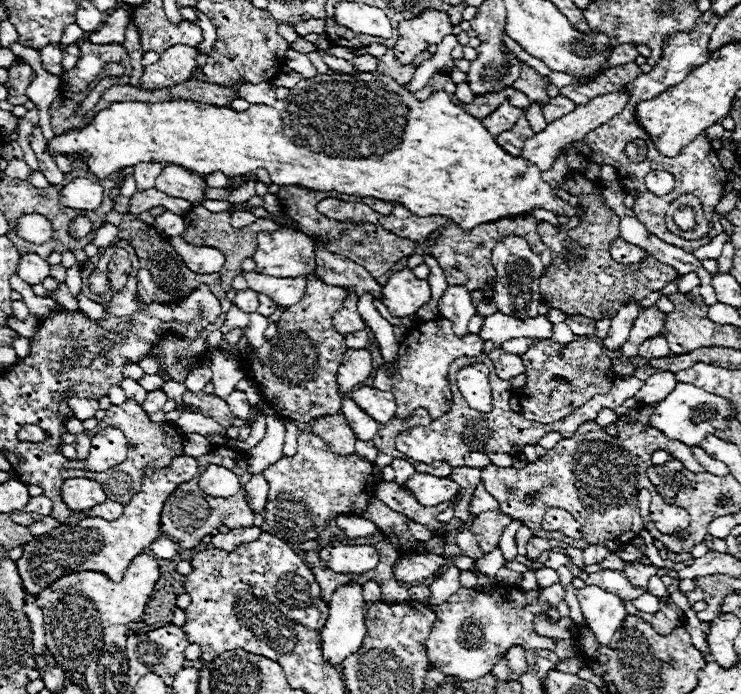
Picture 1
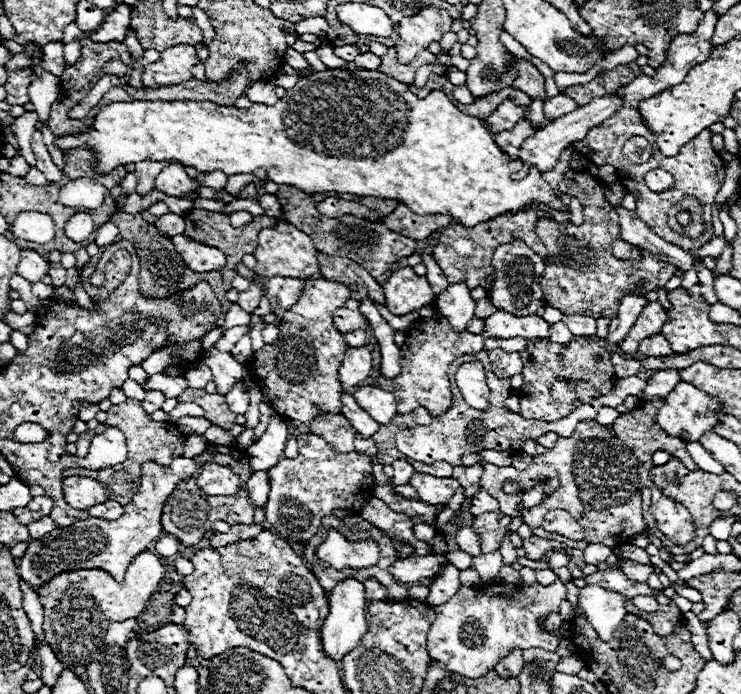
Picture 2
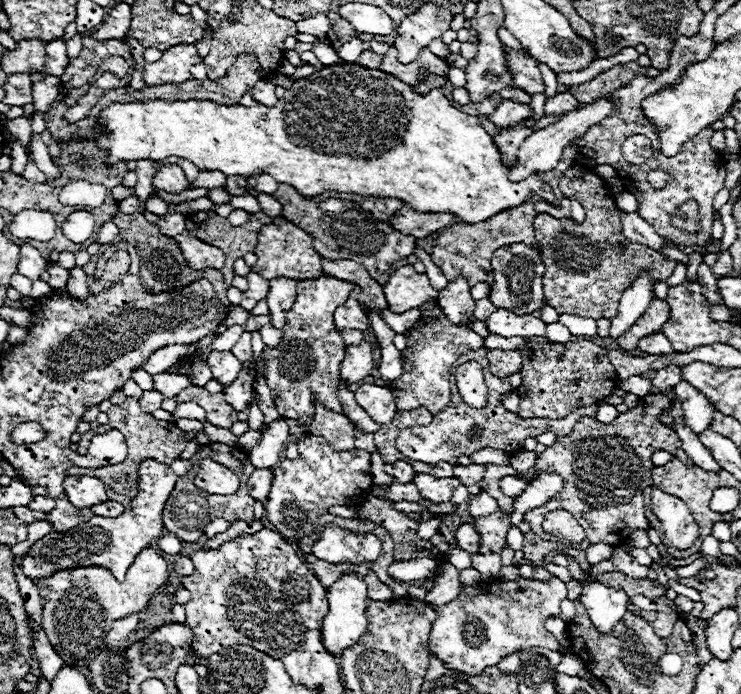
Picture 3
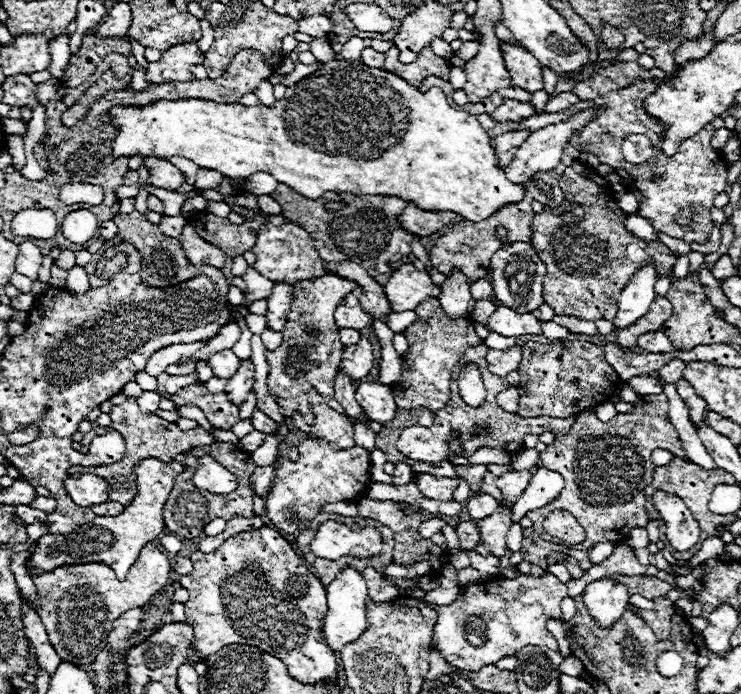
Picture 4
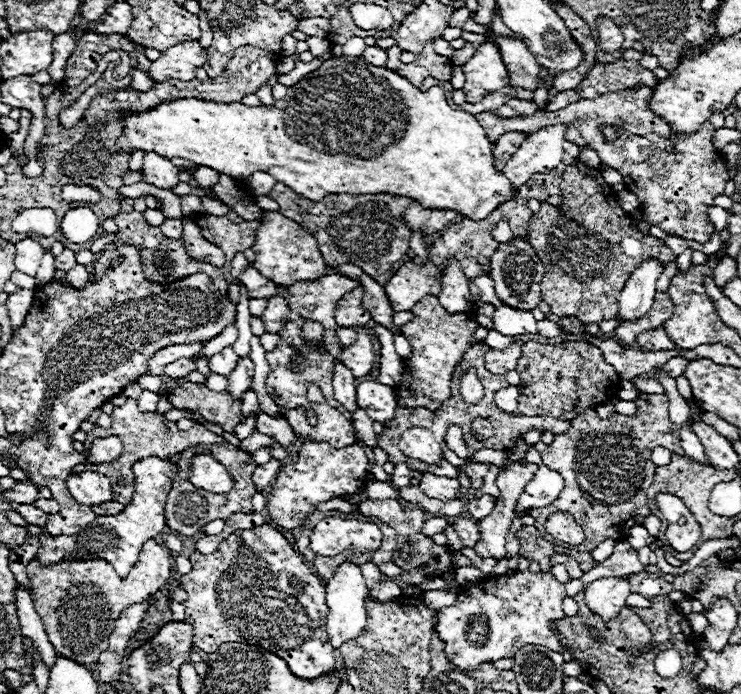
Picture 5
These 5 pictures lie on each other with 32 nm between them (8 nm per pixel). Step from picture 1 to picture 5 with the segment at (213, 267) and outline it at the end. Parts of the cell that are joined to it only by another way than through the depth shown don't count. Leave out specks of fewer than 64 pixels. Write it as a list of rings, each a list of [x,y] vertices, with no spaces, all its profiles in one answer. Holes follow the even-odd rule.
[[[185,216],[182,224],[182,239],[185,242],[186,250],[190,252],[190,256],[194,256],[194,260],[198,260],[198,262],[206,260],[208,264],[214,264],[216,268],[222,268],[226,264],[224,252],[202,237],[200,228],[196,224],[196,216]]]

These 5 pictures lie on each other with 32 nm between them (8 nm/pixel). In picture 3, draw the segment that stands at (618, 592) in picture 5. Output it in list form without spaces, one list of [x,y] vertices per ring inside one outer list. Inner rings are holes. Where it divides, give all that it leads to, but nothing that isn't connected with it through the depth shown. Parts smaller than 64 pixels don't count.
[[[586,584],[580,594],[580,602],[586,608],[586,614],[590,622],[596,626],[596,630],[604,636],[608,636],[618,620],[626,614],[626,602],[628,596],[622,590],[614,590],[602,584]]]

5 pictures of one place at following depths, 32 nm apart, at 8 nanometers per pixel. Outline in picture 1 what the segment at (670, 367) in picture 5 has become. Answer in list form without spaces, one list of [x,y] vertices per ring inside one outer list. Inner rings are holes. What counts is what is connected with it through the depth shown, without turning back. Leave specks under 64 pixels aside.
[[[656,372],[650,378],[644,380],[644,386],[634,394],[638,404],[658,404],[660,400],[664,400],[676,386],[674,380],[674,372]]]

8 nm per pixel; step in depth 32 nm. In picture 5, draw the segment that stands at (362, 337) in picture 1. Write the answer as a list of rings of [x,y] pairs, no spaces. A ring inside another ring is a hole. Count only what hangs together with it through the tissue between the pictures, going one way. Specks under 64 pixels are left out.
[[[337,328],[336,335],[342,346],[350,346],[354,344],[354,340],[358,340],[358,334],[353,328]]]

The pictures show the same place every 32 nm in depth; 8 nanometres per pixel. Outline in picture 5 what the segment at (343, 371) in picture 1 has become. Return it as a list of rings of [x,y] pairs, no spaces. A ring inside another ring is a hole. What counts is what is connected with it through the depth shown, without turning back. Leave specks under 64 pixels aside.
[[[356,328],[356,332],[358,332],[358,340],[352,346],[346,346],[342,350],[340,360],[342,360],[342,364],[346,364],[346,368],[352,370],[352,374],[356,378],[362,378],[374,366],[374,348],[372,348],[372,340],[364,328]]]

